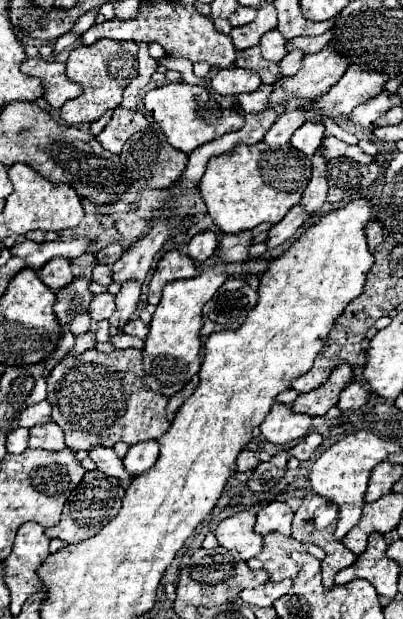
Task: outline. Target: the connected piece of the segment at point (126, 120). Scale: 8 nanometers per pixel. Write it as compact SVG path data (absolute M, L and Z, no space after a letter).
M118 107L104 127L104 131L96 137L102 147L110 153L120 153L124 143L140 129L148 127L150 119L142 111L132 111L132 109L122 109Z

